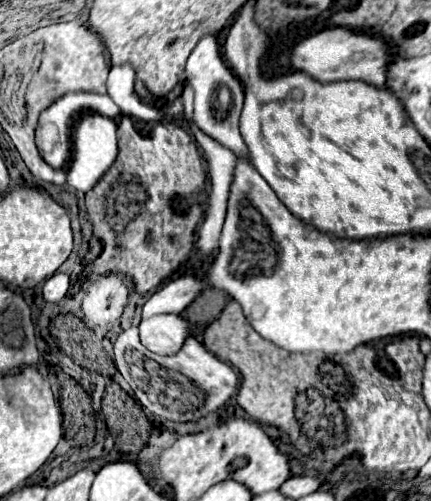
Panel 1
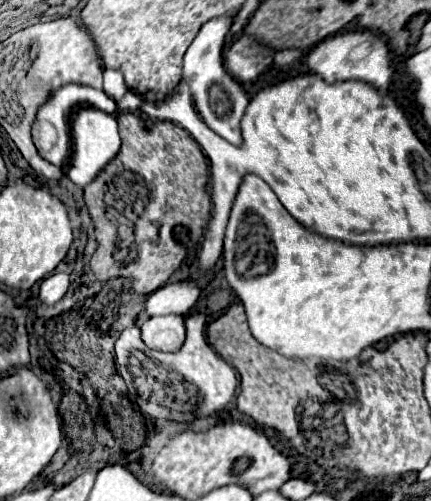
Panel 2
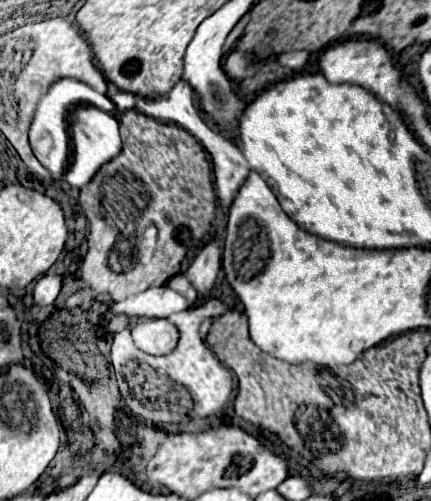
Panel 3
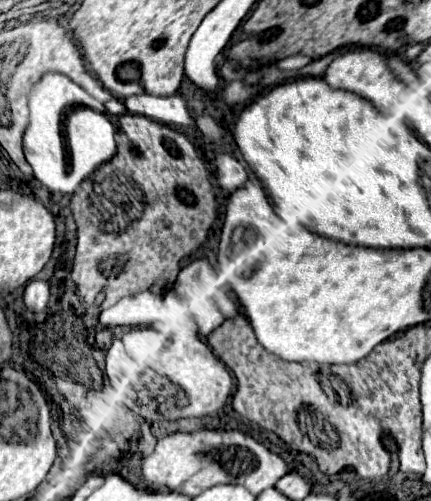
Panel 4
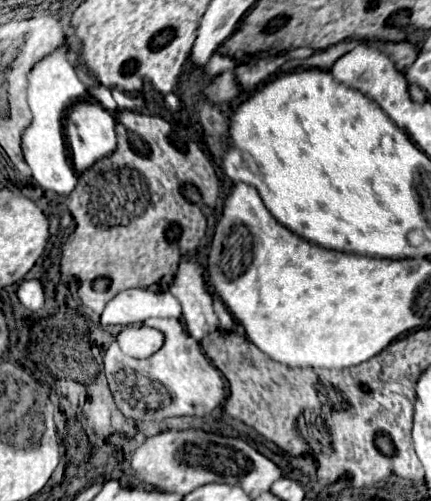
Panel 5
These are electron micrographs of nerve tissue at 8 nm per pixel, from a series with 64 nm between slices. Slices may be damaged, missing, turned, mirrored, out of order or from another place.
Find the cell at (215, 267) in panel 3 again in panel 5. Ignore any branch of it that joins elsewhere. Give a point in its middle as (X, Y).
(189, 286)

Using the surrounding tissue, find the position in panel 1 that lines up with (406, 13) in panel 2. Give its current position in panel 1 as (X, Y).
(406, 23)

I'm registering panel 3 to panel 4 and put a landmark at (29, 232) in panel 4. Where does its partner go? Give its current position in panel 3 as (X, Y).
(32, 228)

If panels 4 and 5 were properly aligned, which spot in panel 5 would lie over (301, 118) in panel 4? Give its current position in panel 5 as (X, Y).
(304, 110)

